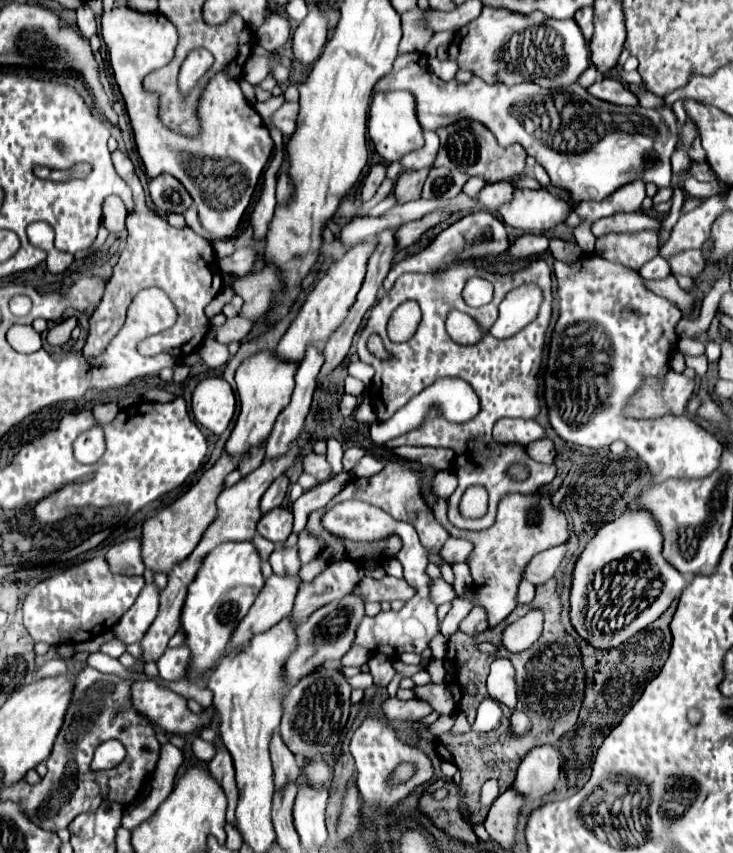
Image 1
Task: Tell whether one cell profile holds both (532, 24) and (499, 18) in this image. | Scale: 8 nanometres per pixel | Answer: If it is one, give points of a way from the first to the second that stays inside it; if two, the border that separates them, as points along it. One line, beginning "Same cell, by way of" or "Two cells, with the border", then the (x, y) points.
Same cell, by way of (516, 22)

